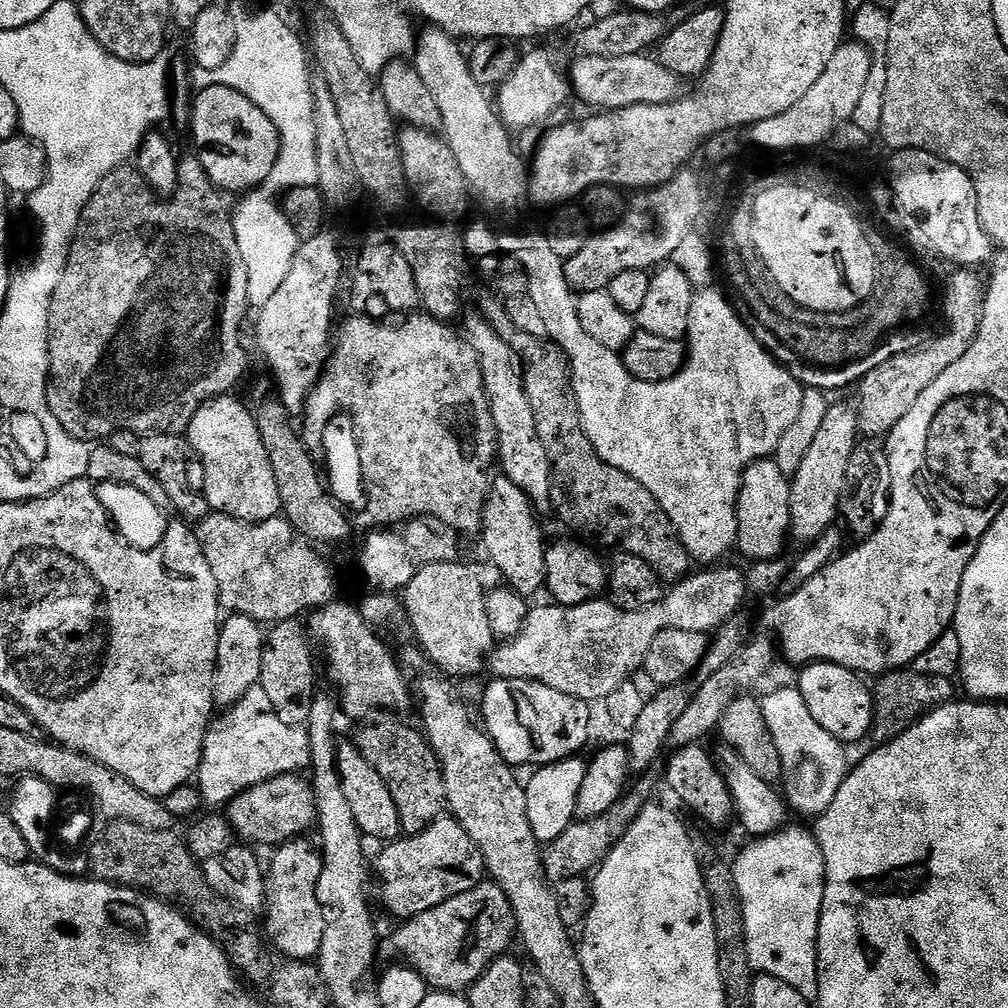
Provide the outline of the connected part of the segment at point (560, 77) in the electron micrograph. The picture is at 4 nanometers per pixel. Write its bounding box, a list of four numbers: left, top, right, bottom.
[498,48,570,130]

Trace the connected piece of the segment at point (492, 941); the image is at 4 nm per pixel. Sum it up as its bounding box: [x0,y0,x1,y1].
[378,882,517,993]

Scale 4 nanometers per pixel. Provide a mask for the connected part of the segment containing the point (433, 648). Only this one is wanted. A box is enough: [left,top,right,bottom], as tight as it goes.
[402,562,494,678]

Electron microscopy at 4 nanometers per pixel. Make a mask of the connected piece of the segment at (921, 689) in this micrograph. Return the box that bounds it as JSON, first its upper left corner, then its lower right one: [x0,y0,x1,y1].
[871,670,957,745]

